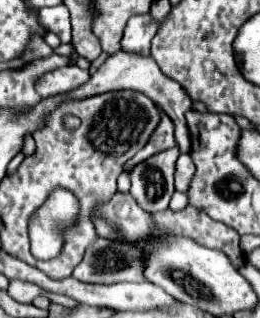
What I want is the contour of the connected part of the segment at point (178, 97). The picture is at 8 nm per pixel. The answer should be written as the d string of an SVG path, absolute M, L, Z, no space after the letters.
M117 51L115 55L107 57L107 61L91 75L91 79L85 85L81 85L79 89L71 91L65 97L67 99L83 99L83 97L105 93L105 91L121 91L121 89L139 91L139 93L145 93L149 99L153 99L157 103L157 107L161 111L165 111L171 117L171 121L175 123L175 139L177 139L177 147L181 149L181 153L191 151L189 129L187 129L187 121L185 121L185 113L191 109L191 99L187 97L187 93L181 89L179 83L175 83L173 79L169 79L167 75L161 73L161 69L153 57L137 57L135 53Z

